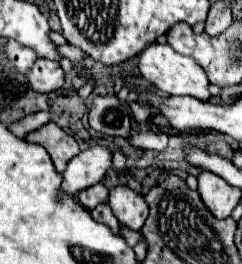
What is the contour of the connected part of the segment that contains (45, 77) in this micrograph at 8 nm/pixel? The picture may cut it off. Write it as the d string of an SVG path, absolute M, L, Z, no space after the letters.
M37 58L31 66L27 80L35 92L53 92L63 86L63 70L59 62Z

